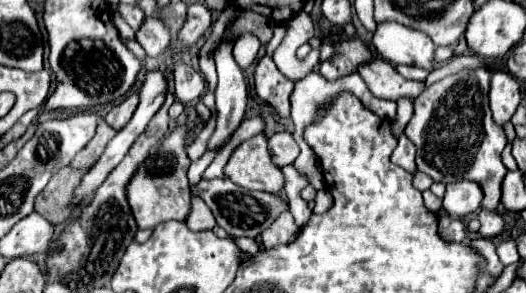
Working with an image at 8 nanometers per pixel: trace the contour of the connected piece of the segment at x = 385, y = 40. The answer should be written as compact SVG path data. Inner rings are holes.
M381 22L373 34L373 46L393 64L409 64L433 72L435 44L423 32L397 22Z

